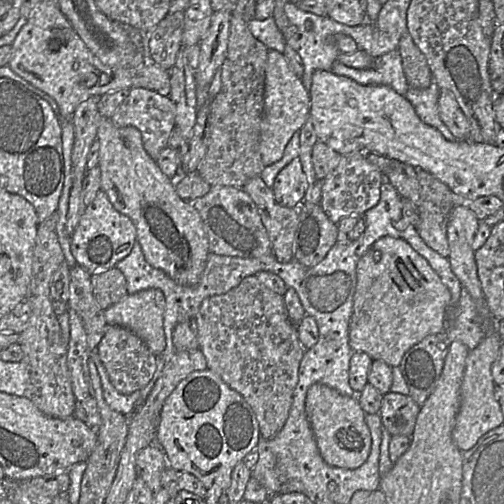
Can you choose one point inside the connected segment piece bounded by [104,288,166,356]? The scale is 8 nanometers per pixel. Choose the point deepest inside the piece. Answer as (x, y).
(142, 312)

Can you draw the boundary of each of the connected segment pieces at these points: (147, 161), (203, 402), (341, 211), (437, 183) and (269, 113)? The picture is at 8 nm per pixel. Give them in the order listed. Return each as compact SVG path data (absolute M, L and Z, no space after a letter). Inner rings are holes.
M99 117L97 139L101 191L105 192L113 207L129 217L136 228L136 241L141 245L145 260L164 271L180 285L195 285L204 271L209 249L208 240L198 211L193 202L182 200L169 179L158 167L156 160L145 151L141 133L133 126L116 127L111 118Z
M208 368L190 373L187 377L185 377L183 380L179 382L176 388L167 397L160 411L158 427L155 435L155 443L164 452L169 467L193 475L203 484L203 486L206 489L209 489L211 487L219 487L223 490L224 493L231 484L231 474L233 468L239 462L242 461L245 455L247 455L250 451L256 449L259 439L260 439L259 425L251 406L245 401L245 399L238 392L231 389L221 379L220 376L218 376L216 373L212 372Z
M368 153L343 155L335 169L323 180L320 205L327 217L338 223L347 216L362 216L374 207L380 198L380 188L385 175L367 159Z
M416 169L416 175L420 198L416 205L419 222L415 228L427 246L448 257L447 223L456 194L445 183L422 169Z
M273 49L268 50L259 143L259 152L264 167L282 158L289 140L297 131L301 130L301 127L307 121L309 105L309 94L301 77L298 77L290 69L283 54Z

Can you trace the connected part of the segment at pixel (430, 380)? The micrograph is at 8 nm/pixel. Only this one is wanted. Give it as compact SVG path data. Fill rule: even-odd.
M445 332L426 336L403 356L399 369L409 389L409 396L423 405L434 391L448 352Z

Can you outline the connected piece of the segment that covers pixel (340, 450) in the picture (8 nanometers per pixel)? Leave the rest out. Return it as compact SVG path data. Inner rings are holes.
M313 384L307 390L305 409L317 447L327 464L355 469L367 460L371 450L371 434L365 423L365 412L356 396L343 395L324 384Z

